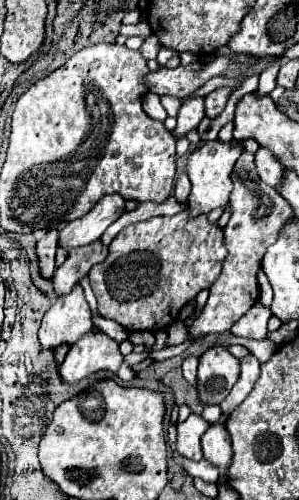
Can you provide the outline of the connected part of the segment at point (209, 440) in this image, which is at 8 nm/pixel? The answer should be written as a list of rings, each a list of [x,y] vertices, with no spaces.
[[[211,424],[209,430],[201,436],[201,446],[205,452],[205,460],[209,460],[219,470],[219,482],[227,482],[227,470],[233,458],[231,438],[223,424]]]

